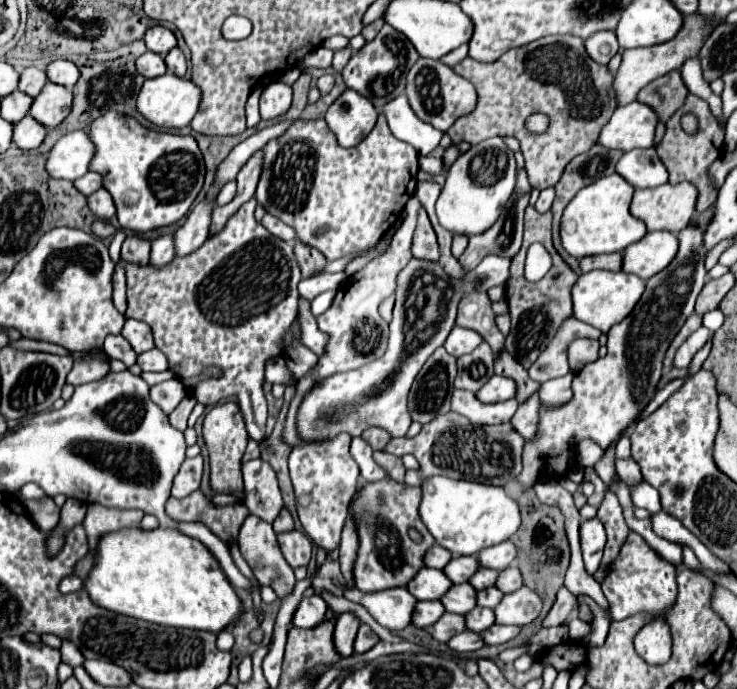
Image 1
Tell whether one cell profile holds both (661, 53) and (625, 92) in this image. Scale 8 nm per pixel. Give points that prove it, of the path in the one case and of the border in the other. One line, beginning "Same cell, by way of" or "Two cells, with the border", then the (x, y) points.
Same cell, by way of (645, 74)

